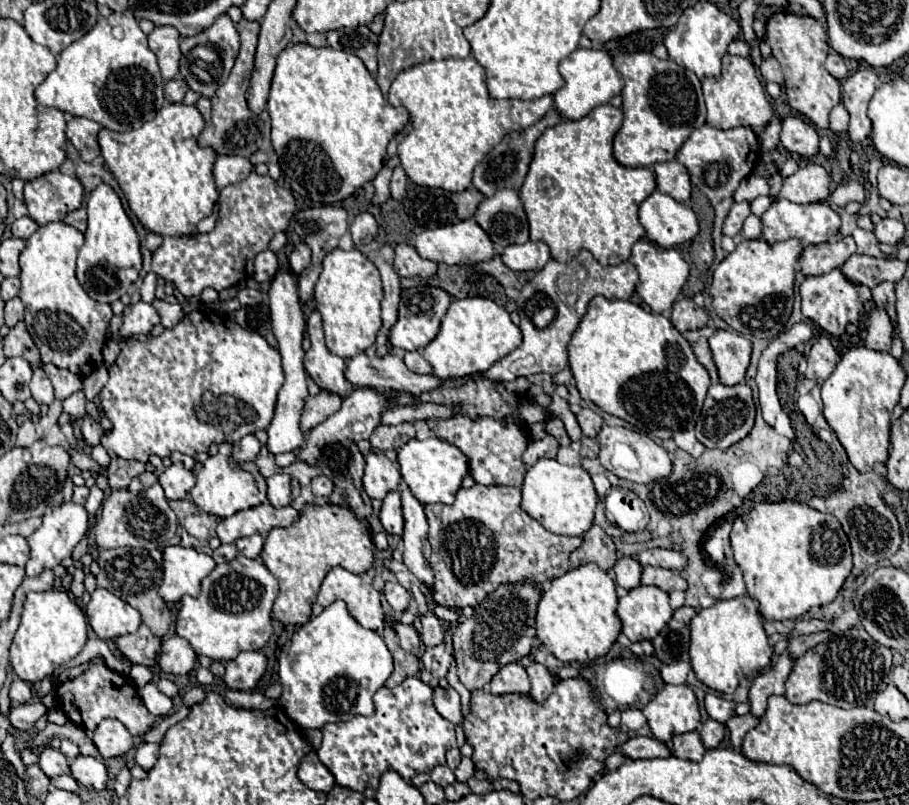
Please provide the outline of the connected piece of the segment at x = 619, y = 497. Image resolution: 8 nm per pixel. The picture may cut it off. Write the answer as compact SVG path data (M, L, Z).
M611 487L605 495L605 515L609 523L629 533L645 531L649 523L649 511L645 503L633 491L623 487Z

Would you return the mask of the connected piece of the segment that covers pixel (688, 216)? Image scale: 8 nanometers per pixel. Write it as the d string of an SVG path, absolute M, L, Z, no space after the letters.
M653 191L639 205L639 221L645 227L647 239L661 249L677 247L699 233L699 221L693 209L659 191Z

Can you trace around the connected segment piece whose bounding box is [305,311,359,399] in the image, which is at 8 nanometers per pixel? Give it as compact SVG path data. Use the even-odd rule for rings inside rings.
M313 311L313 341L311 349L305 353L305 371L321 389L327 389L327 393L335 393L345 399L359 387L347 381L345 365L347 363L343 361L343 357L329 353L329 349L325 347L321 315Z

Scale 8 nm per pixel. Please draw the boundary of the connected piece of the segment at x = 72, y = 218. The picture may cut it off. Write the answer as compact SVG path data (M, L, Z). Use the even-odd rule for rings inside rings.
M79 207L79 209L71 211L71 213L67 213L63 221L65 221L65 223L69 223L69 225L73 225L75 229L79 229L81 233L87 229L87 213L85 213L85 209L83 209L83 207Z

